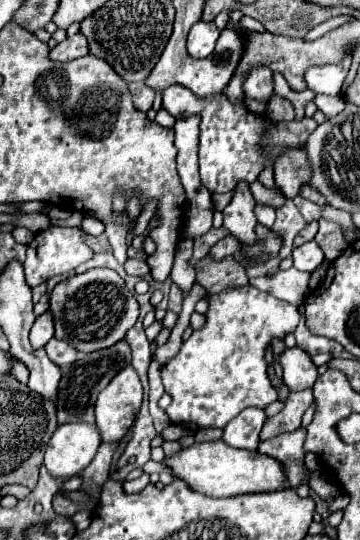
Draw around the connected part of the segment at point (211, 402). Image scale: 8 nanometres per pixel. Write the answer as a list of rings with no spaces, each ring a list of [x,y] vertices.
[[[245,286],[209,296],[209,310],[205,316],[207,324],[201,330],[195,330],[191,338],[183,342],[179,354],[161,368],[165,392],[173,398],[165,412],[173,424],[193,422],[199,428],[225,428],[241,410],[249,406],[265,408],[267,404],[277,400],[277,392],[267,376],[265,346],[271,342],[271,336],[285,336],[287,332],[293,332],[299,322],[299,312],[297,306],[289,302],[277,300],[271,294],[259,292],[253,286]]]

